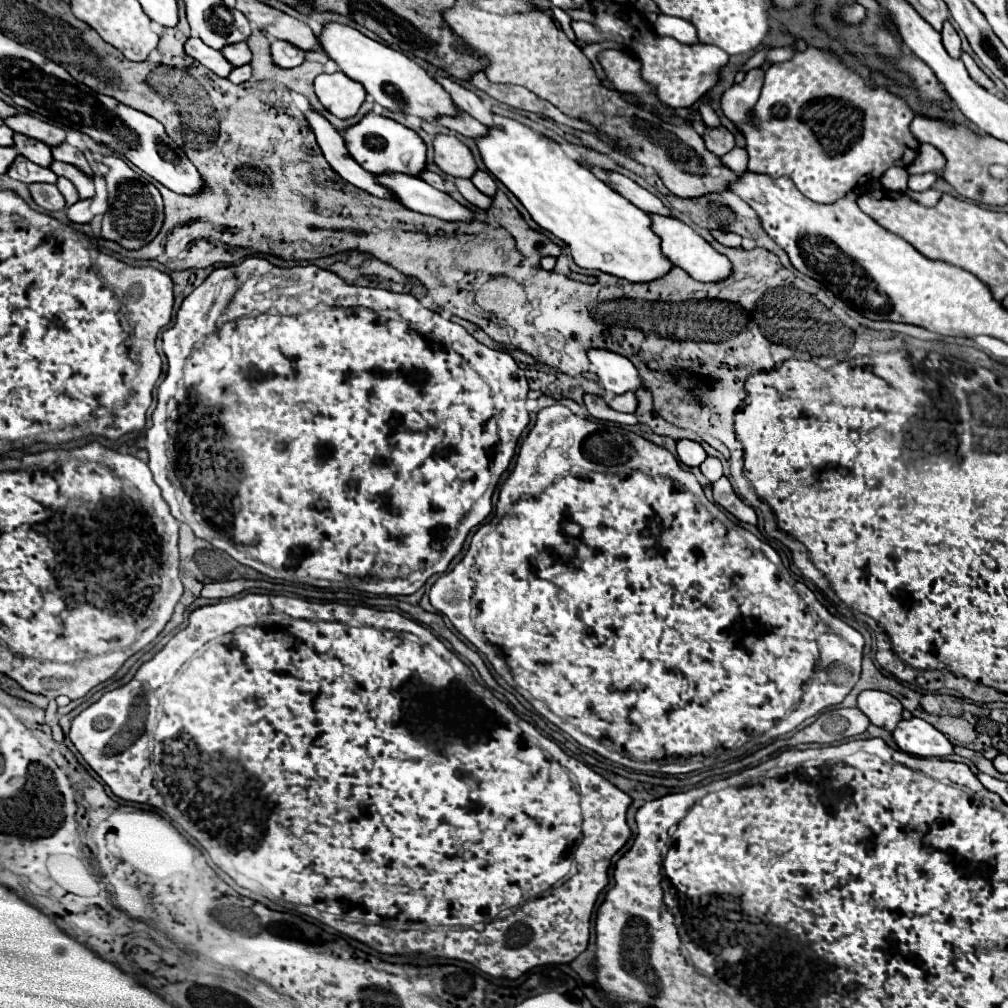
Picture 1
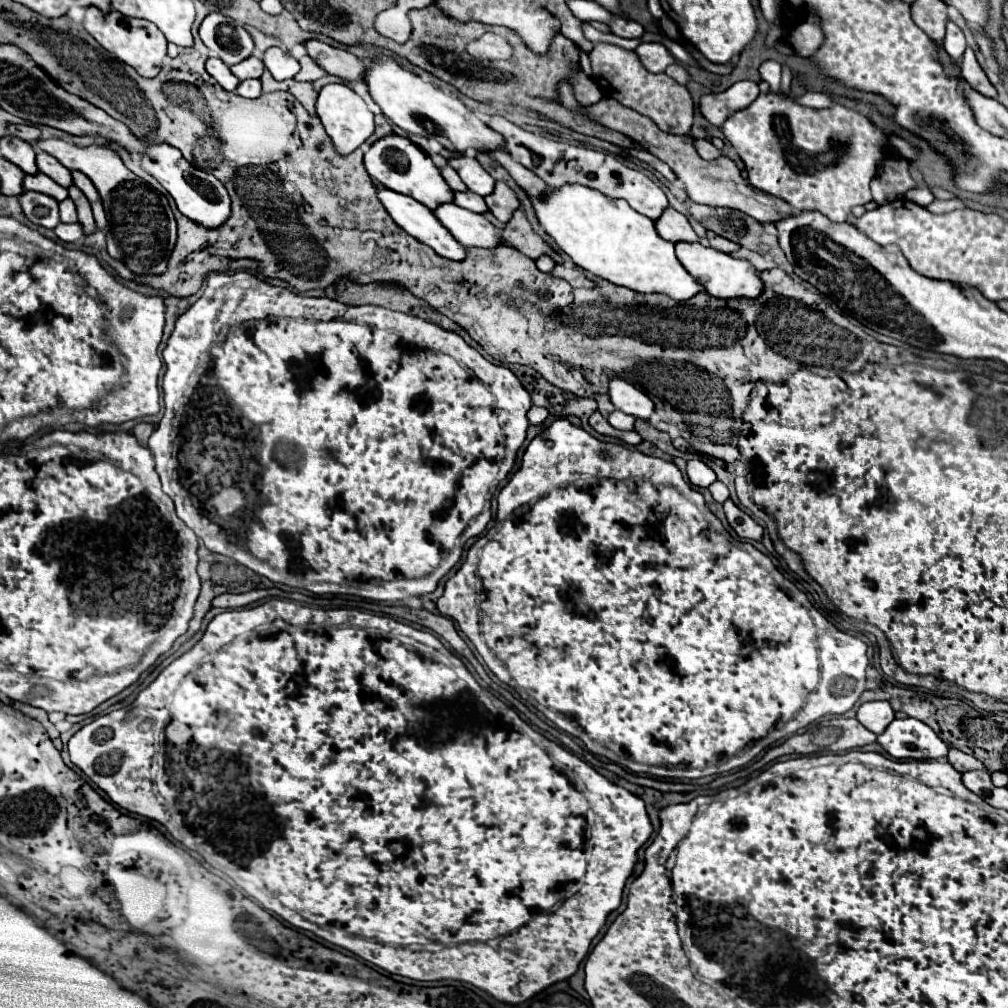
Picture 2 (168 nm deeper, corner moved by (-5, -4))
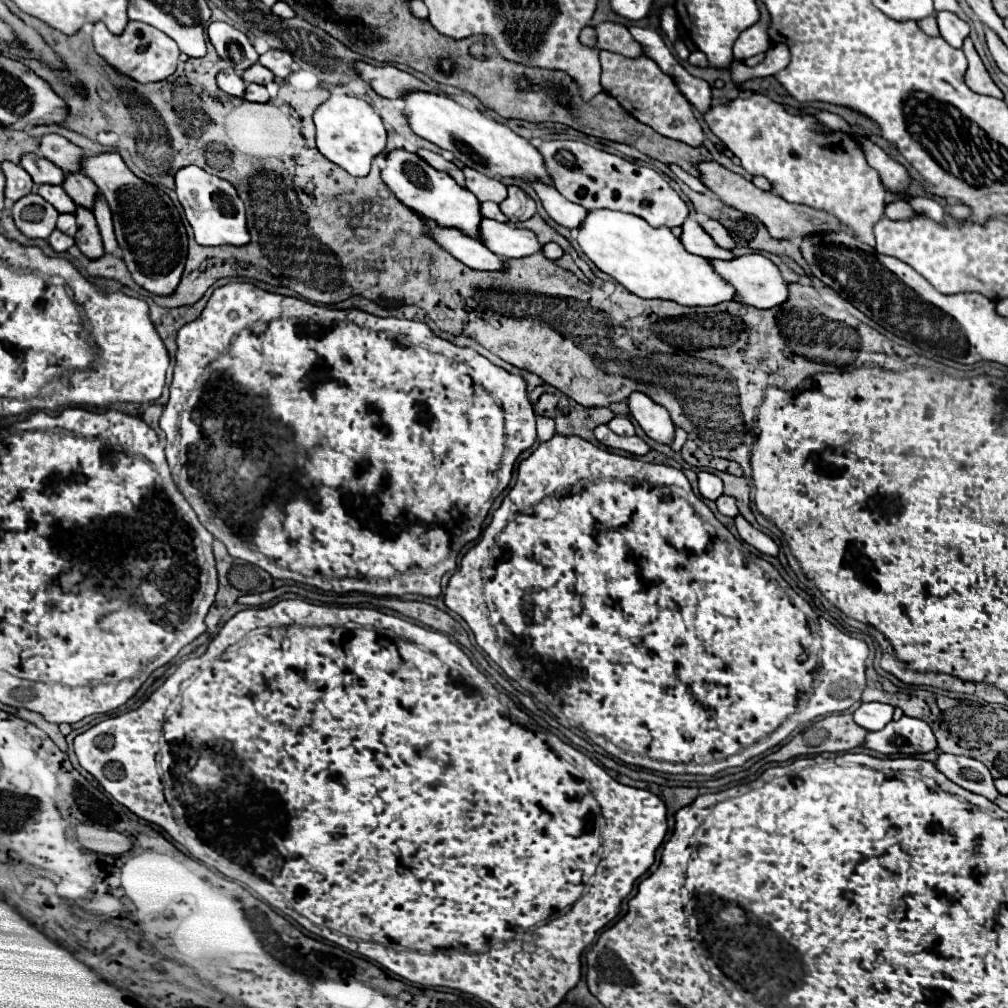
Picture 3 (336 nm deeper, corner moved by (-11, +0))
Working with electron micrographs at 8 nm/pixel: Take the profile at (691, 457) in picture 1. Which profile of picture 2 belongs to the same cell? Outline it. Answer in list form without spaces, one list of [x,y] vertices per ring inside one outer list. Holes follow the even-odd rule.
[[[692,458],[688,460],[688,478],[694,486],[708,488],[716,480],[716,474],[706,462],[702,462],[700,458]]]

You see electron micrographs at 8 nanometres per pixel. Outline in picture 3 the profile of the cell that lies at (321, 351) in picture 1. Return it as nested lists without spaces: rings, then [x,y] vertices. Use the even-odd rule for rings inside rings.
[[[230,282],[214,290],[200,318],[180,328],[176,342],[178,352],[175,354],[169,400],[158,422],[160,428],[166,432],[166,458],[172,470],[172,478],[176,486],[182,490],[184,498],[194,508],[194,512],[200,516],[200,522],[214,534],[216,540],[222,540],[226,548],[232,548],[232,544],[236,544],[236,530],[240,530],[242,522],[256,522],[256,536],[252,536],[252,544],[236,544],[234,558],[242,558],[254,566],[260,566],[274,579],[294,580],[308,586],[318,586],[320,590],[326,592],[368,592],[374,596],[402,596],[402,594],[438,596],[440,578],[448,570],[456,568],[456,556],[460,548],[478,538],[478,528],[484,522],[482,516],[486,518],[486,514],[482,512],[484,504],[492,498],[494,490],[496,496],[504,492],[504,488],[512,478],[516,458],[536,440],[536,416],[526,396],[524,380],[516,374],[510,374],[494,366],[490,360],[486,360],[472,348],[458,348],[452,342],[434,336],[432,330],[418,320],[382,318],[361,310],[336,310],[331,306],[308,304],[304,300],[276,296],[248,282]],[[250,324],[252,328],[248,328]],[[394,332],[400,336],[396,336]],[[218,356],[220,360],[216,360]],[[448,356],[452,356],[454,360]],[[456,360],[462,364],[456,364]],[[468,374],[472,380],[468,380]],[[220,404],[224,404],[222,406],[224,412],[220,412],[222,410]],[[504,418],[506,418],[506,450],[504,450]],[[302,490],[308,490],[308,498]],[[372,512],[380,512],[380,518],[374,520]],[[256,516],[260,518],[256,520]]]

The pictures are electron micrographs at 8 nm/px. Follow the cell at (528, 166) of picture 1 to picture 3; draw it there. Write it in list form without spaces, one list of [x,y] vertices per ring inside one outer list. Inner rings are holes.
[[[590,210],[584,224],[576,232],[576,240],[584,254],[608,276],[612,276],[618,284],[622,284],[628,292],[636,294],[638,298],[660,298],[660,300],[672,300],[682,306],[716,306],[720,302],[732,302],[736,300],[736,290],[732,284],[728,284],[720,274],[716,274],[710,260],[692,256],[682,242],[672,234],[670,228],[652,228],[646,220],[640,220],[638,216],[624,214],[624,212],[612,212],[612,210]]]

